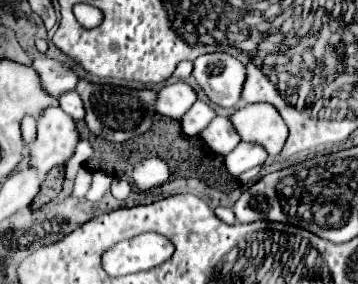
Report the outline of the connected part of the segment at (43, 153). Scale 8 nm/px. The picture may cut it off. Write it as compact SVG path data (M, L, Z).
M46 108L38 116L36 138L28 148L28 166L46 174L54 166L66 166L78 144L74 120L60 108Z

